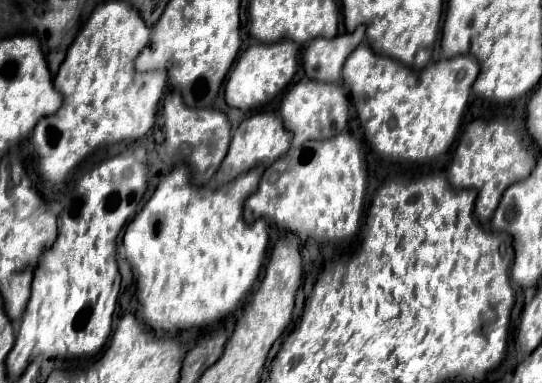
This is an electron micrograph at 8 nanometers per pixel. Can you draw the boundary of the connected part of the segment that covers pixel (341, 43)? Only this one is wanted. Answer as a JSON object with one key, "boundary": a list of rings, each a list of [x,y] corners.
{"boundary":[[[365,27],[333,39],[313,39],[303,53],[305,75],[313,81],[339,81],[345,59],[365,41]]]}

